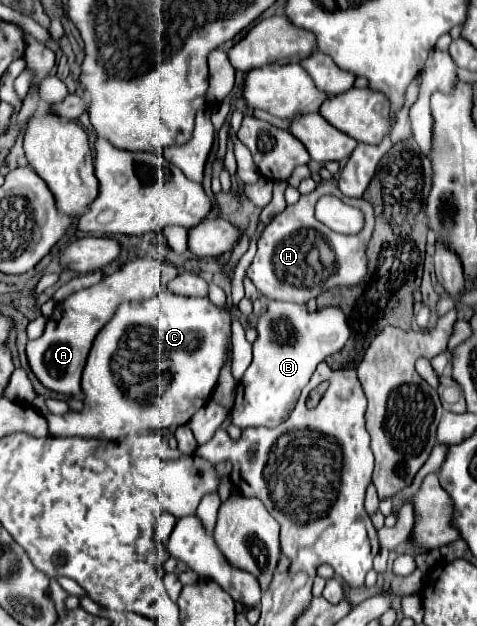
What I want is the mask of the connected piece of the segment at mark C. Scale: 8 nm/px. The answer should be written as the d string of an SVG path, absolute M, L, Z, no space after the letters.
M161 290L159 294L155 294L149 300L141 300L141 302L123 302L115 316L99 330L99 334L95 336L95 344L91 346L85 370L83 370L83 394L87 398L89 410L85 416L81 416L81 411L71 411L67 414L57 415L49 414L49 430L51 436L81 436L81 438L101 438L101 440L117 440L121 436L127 436L129 432L147 432L147 430L161 430L161 428L169 428L169 426L181 426L187 424L191 420L191 416L203 408L209 402L209 396L217 384L219 378L219 370L223 366L223 358L225 358L225 350L227 350L227 342L229 342L229 334L231 334L231 312L229 310L221 310L217 306L211 304L209 298L189 298L189 296L179 296L173 294L169 290Z

